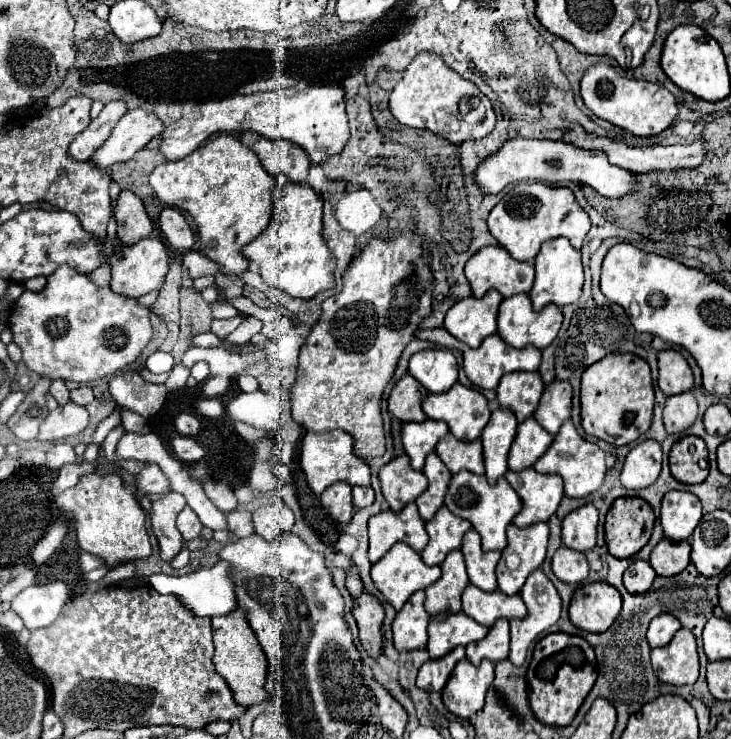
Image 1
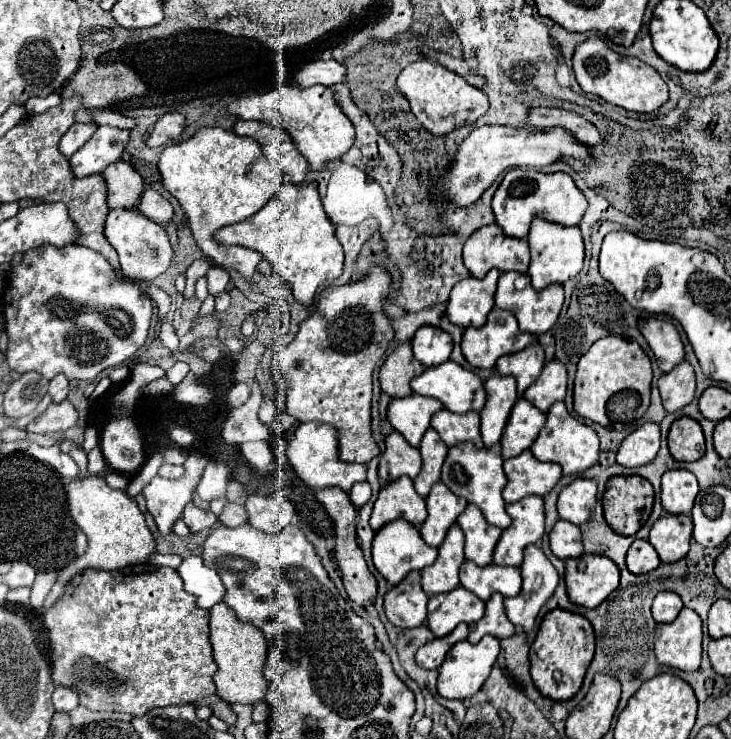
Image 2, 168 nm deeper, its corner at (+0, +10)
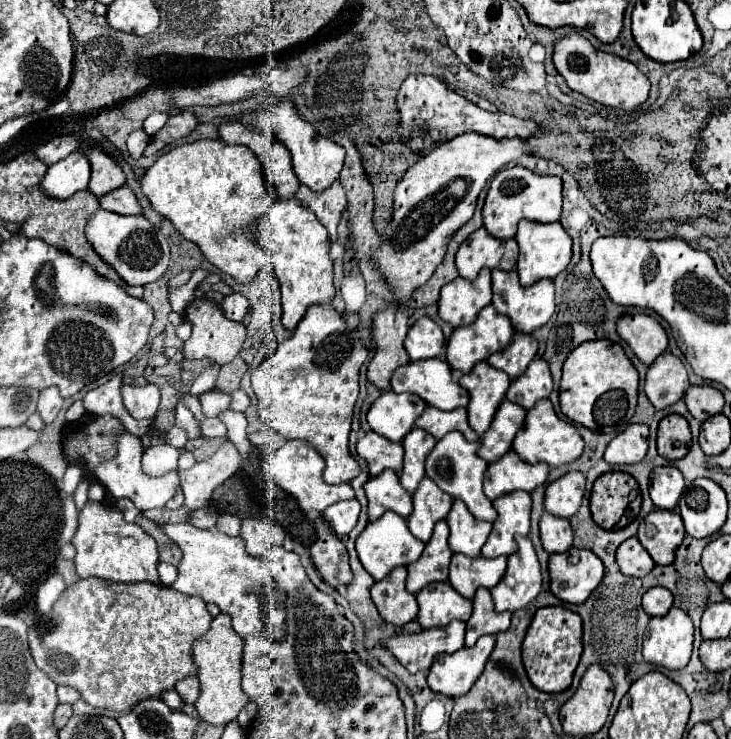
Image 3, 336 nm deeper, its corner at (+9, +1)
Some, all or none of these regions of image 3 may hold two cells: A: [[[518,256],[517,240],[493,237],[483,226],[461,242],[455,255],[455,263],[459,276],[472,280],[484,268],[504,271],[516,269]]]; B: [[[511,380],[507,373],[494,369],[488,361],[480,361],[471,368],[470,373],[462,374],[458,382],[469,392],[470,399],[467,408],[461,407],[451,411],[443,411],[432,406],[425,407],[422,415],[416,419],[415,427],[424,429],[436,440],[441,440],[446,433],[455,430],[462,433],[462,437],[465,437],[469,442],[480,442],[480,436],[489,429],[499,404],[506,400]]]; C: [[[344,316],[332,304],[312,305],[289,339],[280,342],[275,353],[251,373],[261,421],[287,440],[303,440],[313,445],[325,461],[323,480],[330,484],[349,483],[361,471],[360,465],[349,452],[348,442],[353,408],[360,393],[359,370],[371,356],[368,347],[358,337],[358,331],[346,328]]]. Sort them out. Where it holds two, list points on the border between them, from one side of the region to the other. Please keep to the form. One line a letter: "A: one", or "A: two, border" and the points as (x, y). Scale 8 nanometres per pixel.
A: one
B: two, border (467, 408), (467, 422), (479, 436)
C: one

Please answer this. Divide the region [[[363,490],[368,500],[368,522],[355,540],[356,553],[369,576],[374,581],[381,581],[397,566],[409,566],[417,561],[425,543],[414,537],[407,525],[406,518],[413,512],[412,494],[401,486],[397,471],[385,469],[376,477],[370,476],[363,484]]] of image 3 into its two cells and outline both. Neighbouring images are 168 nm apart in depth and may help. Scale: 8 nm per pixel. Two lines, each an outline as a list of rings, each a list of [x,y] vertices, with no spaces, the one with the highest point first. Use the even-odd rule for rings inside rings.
[[[385,469],[376,477],[370,476],[363,490],[368,500],[368,522],[380,520],[386,512],[398,513],[402,518],[413,512],[412,494],[403,489],[399,474],[393,469]]]
[[[386,512],[380,520],[367,522],[365,529],[357,536],[355,546],[365,571],[374,581],[381,581],[397,566],[409,566],[417,561],[423,553],[425,543],[411,534],[406,518],[398,516],[398,513]]]

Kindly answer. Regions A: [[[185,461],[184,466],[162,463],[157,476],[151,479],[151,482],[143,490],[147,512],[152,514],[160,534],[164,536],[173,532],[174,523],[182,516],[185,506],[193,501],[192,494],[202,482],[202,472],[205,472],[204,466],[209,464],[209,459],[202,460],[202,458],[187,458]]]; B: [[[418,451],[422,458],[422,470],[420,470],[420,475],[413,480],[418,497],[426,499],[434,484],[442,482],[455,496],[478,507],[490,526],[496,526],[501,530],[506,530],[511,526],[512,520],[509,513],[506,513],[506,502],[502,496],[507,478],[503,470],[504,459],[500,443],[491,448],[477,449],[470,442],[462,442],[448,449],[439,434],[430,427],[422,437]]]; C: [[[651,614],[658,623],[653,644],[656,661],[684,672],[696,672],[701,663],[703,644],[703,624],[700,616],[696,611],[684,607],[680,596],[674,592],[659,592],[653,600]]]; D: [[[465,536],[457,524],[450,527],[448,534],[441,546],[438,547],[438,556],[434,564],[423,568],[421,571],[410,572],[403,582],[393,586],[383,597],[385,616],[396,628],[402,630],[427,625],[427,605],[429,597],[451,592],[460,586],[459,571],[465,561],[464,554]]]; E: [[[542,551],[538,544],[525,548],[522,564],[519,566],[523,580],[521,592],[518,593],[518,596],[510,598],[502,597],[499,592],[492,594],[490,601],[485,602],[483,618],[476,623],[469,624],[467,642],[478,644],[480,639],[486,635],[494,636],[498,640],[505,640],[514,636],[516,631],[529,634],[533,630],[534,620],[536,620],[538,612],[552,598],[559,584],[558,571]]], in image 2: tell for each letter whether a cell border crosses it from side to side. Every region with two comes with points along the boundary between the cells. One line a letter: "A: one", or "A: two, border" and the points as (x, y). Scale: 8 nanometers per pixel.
A: two, border (183, 466), (183, 473), (178, 478), (157, 476)
B: two, border (449, 449), (440, 468), (441, 481)
C: two, border (683, 606), (670, 623), (658, 624)
D: two, border (421, 571), (420, 586), (428, 597)
E: two, border (505, 598), (503, 600), (505, 613), (516, 630)

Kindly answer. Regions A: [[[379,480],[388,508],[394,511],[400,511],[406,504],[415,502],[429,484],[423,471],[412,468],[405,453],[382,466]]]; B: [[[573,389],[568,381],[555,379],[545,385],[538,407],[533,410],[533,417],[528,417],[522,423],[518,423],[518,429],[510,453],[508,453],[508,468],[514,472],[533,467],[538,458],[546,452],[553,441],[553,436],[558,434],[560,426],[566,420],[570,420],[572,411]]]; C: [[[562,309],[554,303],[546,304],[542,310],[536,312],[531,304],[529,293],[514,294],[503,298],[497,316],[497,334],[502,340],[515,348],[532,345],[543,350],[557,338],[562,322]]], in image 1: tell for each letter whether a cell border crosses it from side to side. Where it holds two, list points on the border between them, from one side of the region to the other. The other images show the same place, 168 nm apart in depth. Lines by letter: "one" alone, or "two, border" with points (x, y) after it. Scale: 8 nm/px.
A: one
B: two, border (533, 416), (542, 426), (552, 436)
C: one

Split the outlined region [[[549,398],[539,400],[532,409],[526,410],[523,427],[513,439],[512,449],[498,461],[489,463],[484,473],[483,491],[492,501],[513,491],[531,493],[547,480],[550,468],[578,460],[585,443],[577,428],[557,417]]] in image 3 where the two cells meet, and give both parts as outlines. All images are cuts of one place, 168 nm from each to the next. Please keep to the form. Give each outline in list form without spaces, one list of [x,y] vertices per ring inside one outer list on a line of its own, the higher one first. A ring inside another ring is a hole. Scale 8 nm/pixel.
[[[549,398],[539,400],[532,409],[526,410],[524,425],[512,443],[513,451],[517,453],[518,457],[521,457],[522,461],[530,464],[543,461],[550,468],[553,468],[572,463],[583,454],[585,443],[581,434],[577,432],[577,428],[571,422],[567,423],[557,417],[553,410]]]
[[[512,448],[498,461],[488,464],[484,473],[483,491],[491,502],[496,497],[517,490],[531,493],[545,483],[549,472],[549,465],[543,461],[537,464],[522,461]]]

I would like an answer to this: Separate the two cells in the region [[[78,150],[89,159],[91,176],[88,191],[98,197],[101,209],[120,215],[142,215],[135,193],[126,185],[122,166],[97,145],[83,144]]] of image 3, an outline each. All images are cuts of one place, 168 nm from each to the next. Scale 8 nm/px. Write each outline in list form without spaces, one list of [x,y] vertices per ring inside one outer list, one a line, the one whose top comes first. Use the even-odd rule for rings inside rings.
[[[83,144],[78,150],[89,159],[91,176],[88,183],[88,191],[94,197],[105,196],[105,193],[126,185],[126,176],[122,166],[118,164],[108,153],[105,153],[97,145]]]
[[[123,185],[122,188],[113,189],[112,192],[105,193],[105,196],[98,197],[97,201],[100,208],[105,211],[120,215],[142,215],[140,202],[135,196],[127,185]]]

